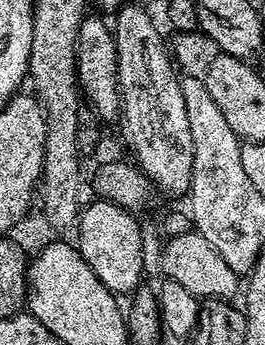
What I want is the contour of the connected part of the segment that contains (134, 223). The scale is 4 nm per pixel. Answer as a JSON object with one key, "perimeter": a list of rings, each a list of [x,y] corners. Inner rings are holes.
{"perimeter":[[[98,198],[82,209],[77,221],[79,240],[77,247],[85,262],[101,278],[101,282],[110,292],[131,294],[140,287],[144,279],[142,268],[142,238],[140,221],[136,213],[127,212],[121,206],[113,206],[113,202],[105,202]]]}

